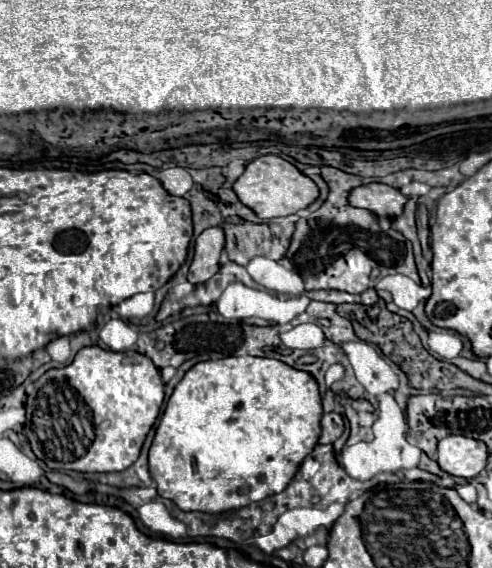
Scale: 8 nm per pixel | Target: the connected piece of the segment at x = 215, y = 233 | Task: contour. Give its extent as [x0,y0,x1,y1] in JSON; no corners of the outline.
[188,227,224,283]

